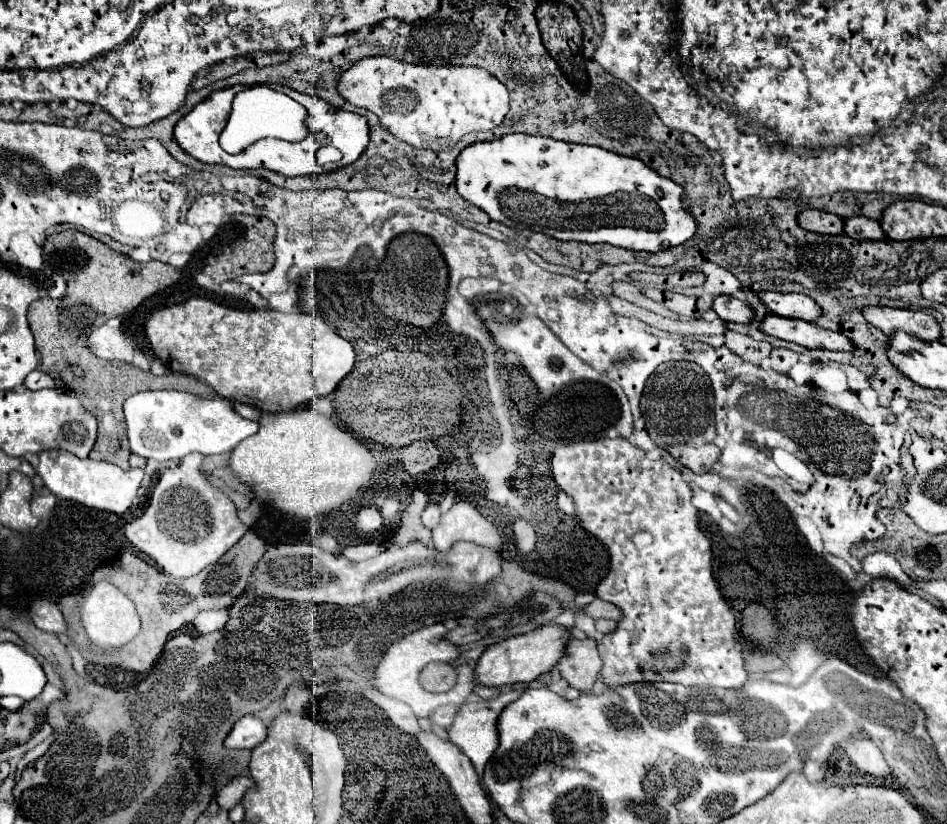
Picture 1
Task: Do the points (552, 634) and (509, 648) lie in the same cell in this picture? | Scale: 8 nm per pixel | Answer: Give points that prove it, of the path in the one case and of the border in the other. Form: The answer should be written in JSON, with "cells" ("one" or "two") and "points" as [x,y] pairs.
{"cells":"one","points":[[530,641]]}

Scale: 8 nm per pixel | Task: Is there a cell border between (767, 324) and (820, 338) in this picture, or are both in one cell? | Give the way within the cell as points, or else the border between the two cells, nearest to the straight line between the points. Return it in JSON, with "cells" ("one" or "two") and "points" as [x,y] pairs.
{"cells":"one","points":[[798,335]]}

